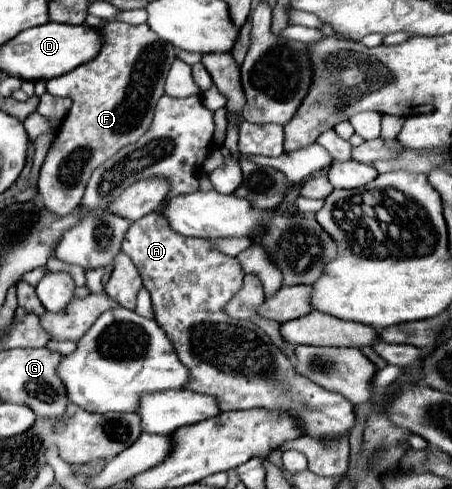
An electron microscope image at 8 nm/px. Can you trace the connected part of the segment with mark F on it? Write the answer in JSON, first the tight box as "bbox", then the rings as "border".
{"bbox":[38,22,176,216],"border":[[[108,22],[102,28],[102,36],[104,36],[104,46],[92,62],[82,64],[82,66],[74,68],[72,72],[66,72],[66,74],[56,76],[46,82],[46,88],[50,94],[72,98],[72,108],[66,114],[66,118],[62,120],[62,126],[60,126],[52,146],[48,148],[48,154],[44,158],[44,164],[42,164],[40,176],[38,176],[38,192],[40,192],[46,208],[50,208],[50,212],[58,212],[58,216],[70,214],[80,204],[80,200],[84,196],[84,186],[86,186],[90,174],[94,172],[94,168],[104,164],[110,158],[110,154],[118,152],[126,144],[136,142],[150,128],[156,102],[164,94],[166,74],[168,74],[172,62],[176,60],[174,46],[160,40],[148,28],[148,24],[132,26],[126,22]]]}

